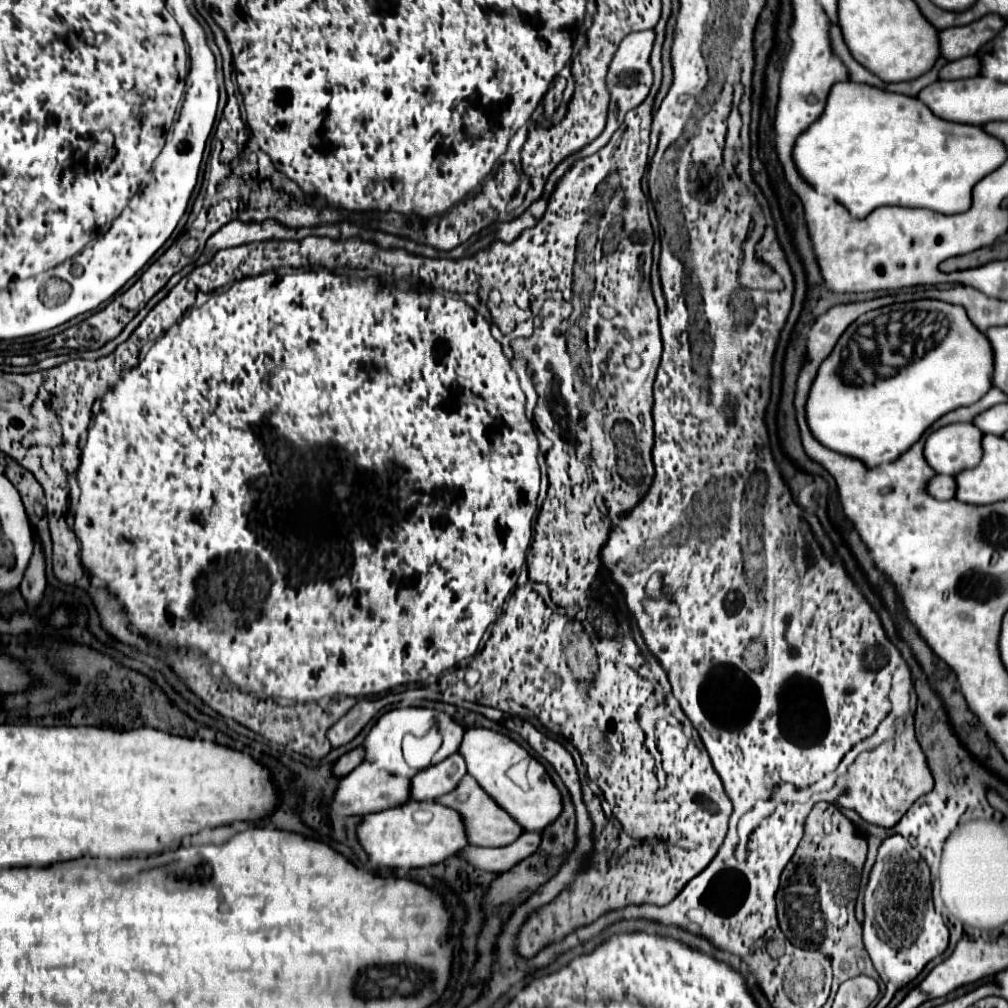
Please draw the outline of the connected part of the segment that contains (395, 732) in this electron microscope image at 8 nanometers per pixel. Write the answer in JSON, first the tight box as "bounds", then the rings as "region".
{"bounds":[362,707,444,777],"region":[[[404,707],[404,709],[392,709],[388,713],[384,713],[376,723],[374,727],[370,729],[370,733],[366,735],[364,743],[362,743],[362,749],[364,749],[364,761],[368,763],[380,763],[380,767],[390,773],[390,775],[396,775],[396,777],[406,777],[406,763],[404,763],[404,757],[402,757],[402,737],[406,733],[414,733],[414,735],[424,735],[432,725],[436,725],[434,721],[434,715],[444,713],[441,710],[435,708],[423,708],[423,707]]]}

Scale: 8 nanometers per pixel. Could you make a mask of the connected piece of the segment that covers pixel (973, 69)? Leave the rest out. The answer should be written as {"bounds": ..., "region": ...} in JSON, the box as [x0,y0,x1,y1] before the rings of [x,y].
{"bounds":[938,57,978,81],"region":[[[962,57],[958,61],[952,61],[948,65],[944,65],[938,73],[938,79],[942,81],[950,81],[950,79],[964,79],[964,77],[974,77],[978,75],[978,59],[976,57]]]}

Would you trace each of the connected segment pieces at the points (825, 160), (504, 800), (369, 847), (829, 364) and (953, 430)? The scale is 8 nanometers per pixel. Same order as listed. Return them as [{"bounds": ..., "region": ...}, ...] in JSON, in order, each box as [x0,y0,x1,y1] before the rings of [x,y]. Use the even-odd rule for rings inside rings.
[{"bounds":[792,81,1006,219],"region":[[[852,81],[836,83],[830,89],[822,115],[798,135],[792,149],[792,161],[802,179],[816,191],[842,203],[856,219],[864,219],[882,205],[922,207],[944,215],[964,213],[970,209],[972,187],[986,177],[986,173],[998,169],[1004,159],[1006,149],[1002,149],[1002,143],[994,141],[994,137],[986,135],[980,127],[942,121],[916,97],[888,93]]]},{"bounds":[458,727,562,831],"region":[[[472,727],[472,729],[466,729],[464,733],[464,739],[460,743],[460,749],[458,753],[464,757],[466,761],[466,769],[468,769],[468,775],[472,775],[476,779],[478,785],[482,785],[482,789],[490,795],[490,799],[500,807],[504,809],[524,831],[542,831],[546,825],[550,825],[562,811],[562,801],[560,801],[560,793],[556,789],[556,785],[552,783],[552,779],[548,777],[546,769],[530,759],[530,769],[528,769],[528,783],[530,783],[530,789],[524,791],[520,789],[518,785],[514,785],[506,771],[528,757],[526,749],[522,749],[518,743],[514,743],[510,737],[506,735],[500,735],[496,731],[490,731],[490,729],[482,729],[482,727]]]},{"bounds":[356,801,468,869],"region":[[[408,801],[386,811],[364,815],[356,827],[356,839],[374,865],[392,869],[436,865],[468,845],[462,829],[462,817],[458,817],[454,809],[424,801]]]},{"bounds":[806,299,994,469],"region":[[[926,299],[926,311],[924,311],[924,301],[914,301],[914,309],[922,309],[922,321],[918,321],[918,337],[902,337],[906,333],[904,327],[892,327],[890,321],[896,317],[894,309],[876,309],[870,313],[860,315],[838,339],[836,347],[832,349],[832,353],[822,361],[818,375],[812,383],[808,401],[806,401],[806,423],[814,435],[814,439],[824,445],[826,449],[832,449],[840,455],[852,457],[862,461],[868,469],[880,465],[880,463],[888,463],[894,461],[896,457],[900,457],[912,443],[916,443],[920,439],[920,435],[942,415],[946,415],[950,409],[958,409],[962,405],[972,405],[974,401],[978,401],[978,397],[982,397],[982,393],[986,393],[990,389],[990,365],[994,363],[994,357],[990,357],[990,343],[986,341],[986,335],[980,333],[978,329],[974,329],[974,325],[970,323],[970,319],[966,317],[966,311],[958,305],[950,305],[950,303],[942,303],[942,301],[928,301]]]},{"bounds":[924,423,982,475],"region":[[[952,423],[930,433],[924,445],[924,459],[936,473],[958,475],[980,461],[982,433],[970,423]]]}]

